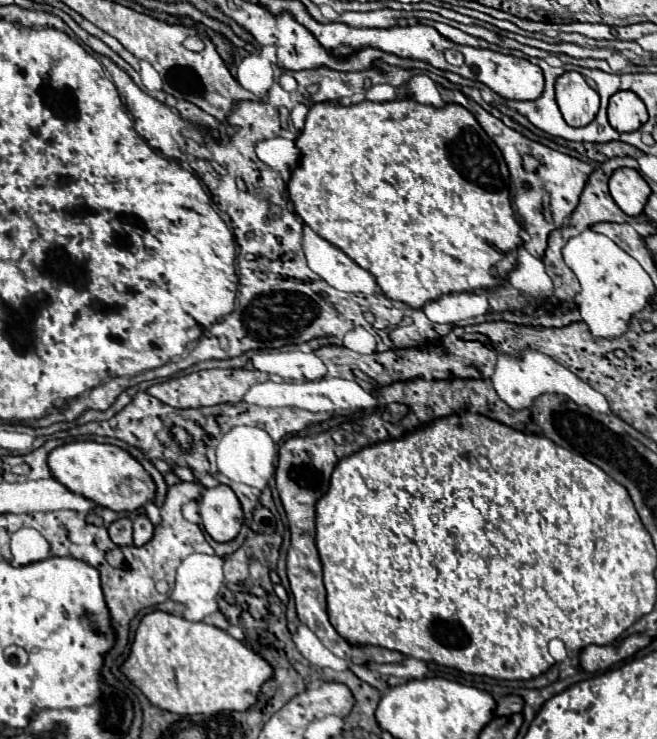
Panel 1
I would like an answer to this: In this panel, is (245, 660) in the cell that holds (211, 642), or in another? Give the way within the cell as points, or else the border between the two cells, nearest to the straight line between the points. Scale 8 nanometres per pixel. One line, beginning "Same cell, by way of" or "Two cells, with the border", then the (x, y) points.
Same cell, by way of (231, 644)

